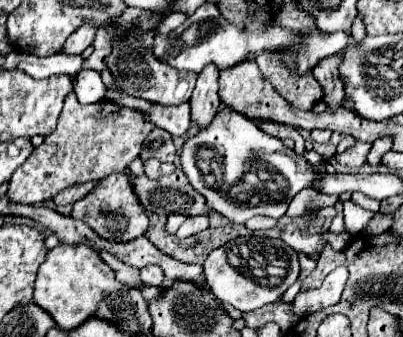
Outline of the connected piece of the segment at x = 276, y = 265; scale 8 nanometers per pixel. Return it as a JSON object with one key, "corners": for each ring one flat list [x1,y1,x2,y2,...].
{"corners":[[236,237,222,247,214,249,204,261,206,283,222,303,244,311,254,311,282,297,282,293,298,279,300,261,298,251,286,245,282,239,268,237]]}

